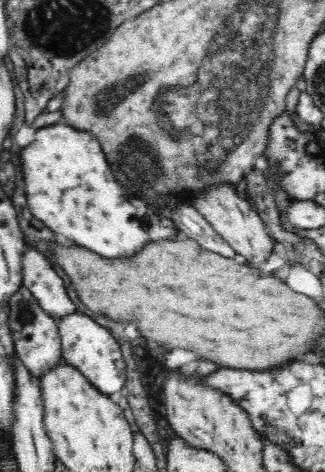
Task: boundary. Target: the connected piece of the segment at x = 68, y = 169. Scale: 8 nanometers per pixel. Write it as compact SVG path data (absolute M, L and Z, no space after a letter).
M60 122L39 128L35 141L18 150L30 211L49 229L65 235L77 245L103 257L127 257L149 241L183 237L167 214L123 191L111 175L103 148L92 133Z

